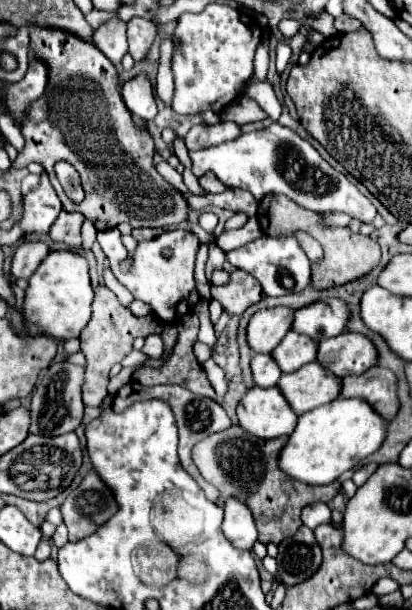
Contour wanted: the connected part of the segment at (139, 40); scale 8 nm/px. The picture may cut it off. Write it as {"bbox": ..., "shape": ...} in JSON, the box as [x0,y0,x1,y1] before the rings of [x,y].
{"bbox":[128,17,156,61],"shape":[[[132,17],[128,21],[128,45],[134,61],[146,59],[152,43],[156,39],[156,25],[142,17]]]}

